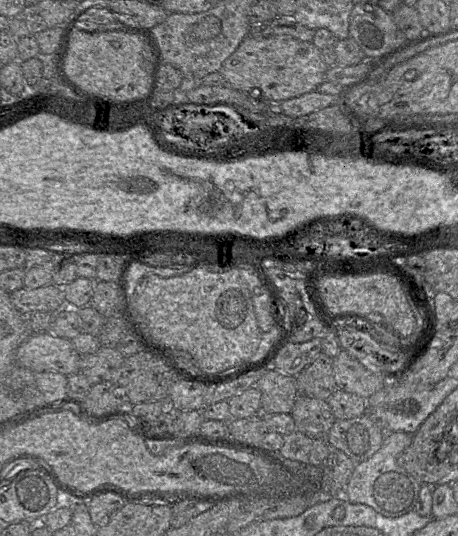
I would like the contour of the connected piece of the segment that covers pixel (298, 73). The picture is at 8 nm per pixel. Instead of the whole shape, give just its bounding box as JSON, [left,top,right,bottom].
[219,36,328,103]

